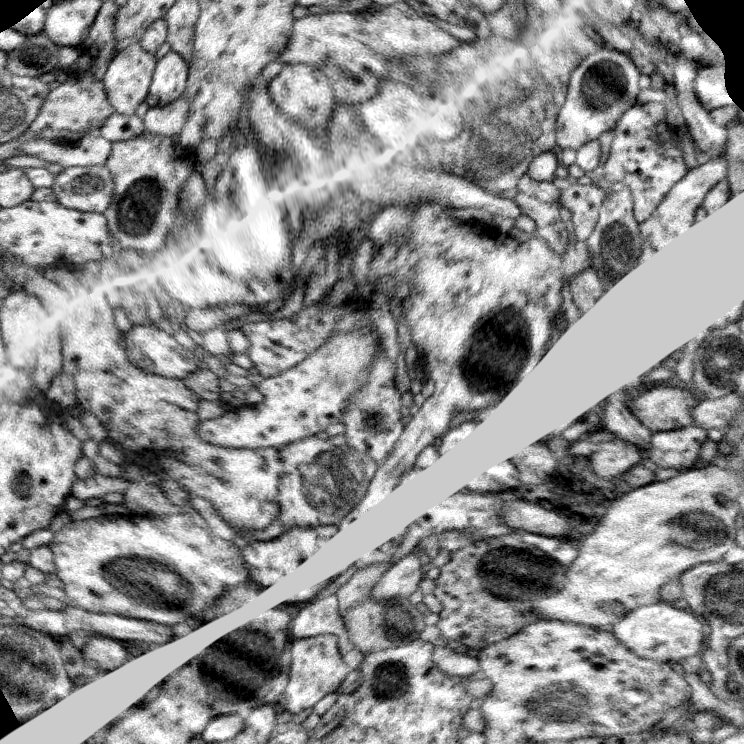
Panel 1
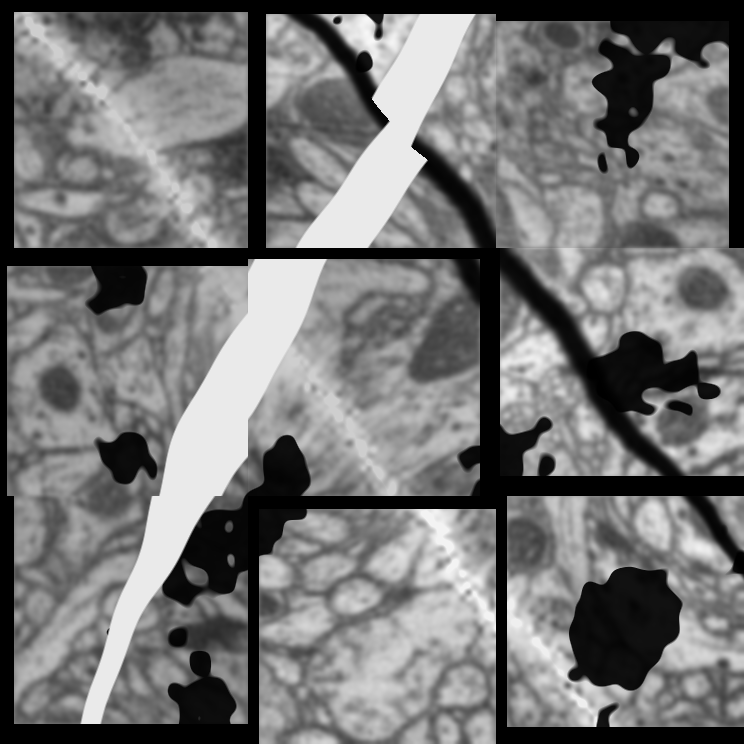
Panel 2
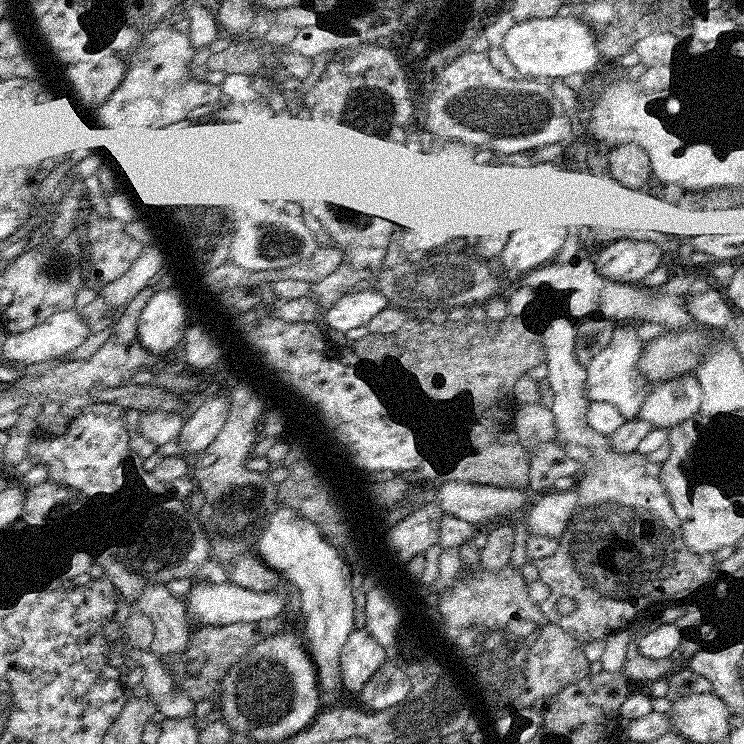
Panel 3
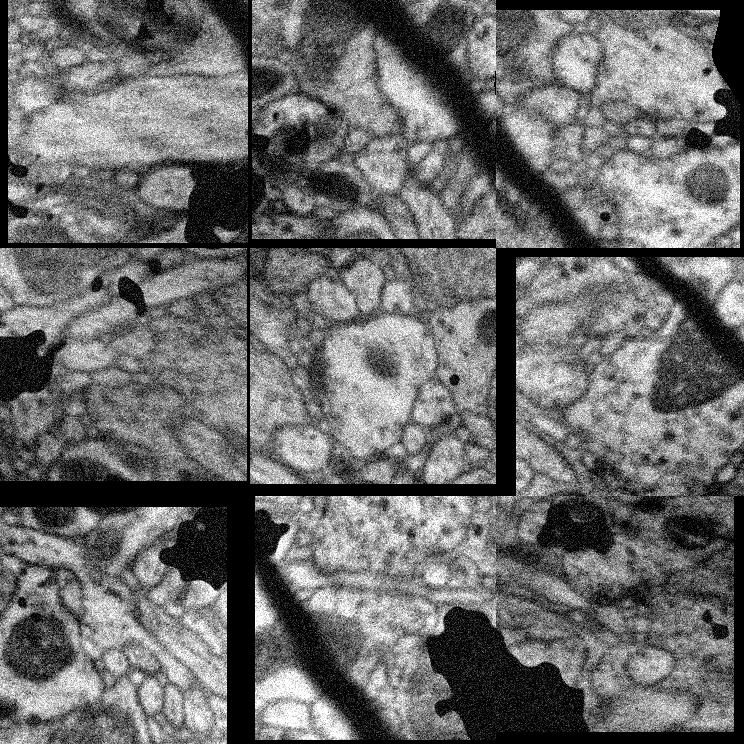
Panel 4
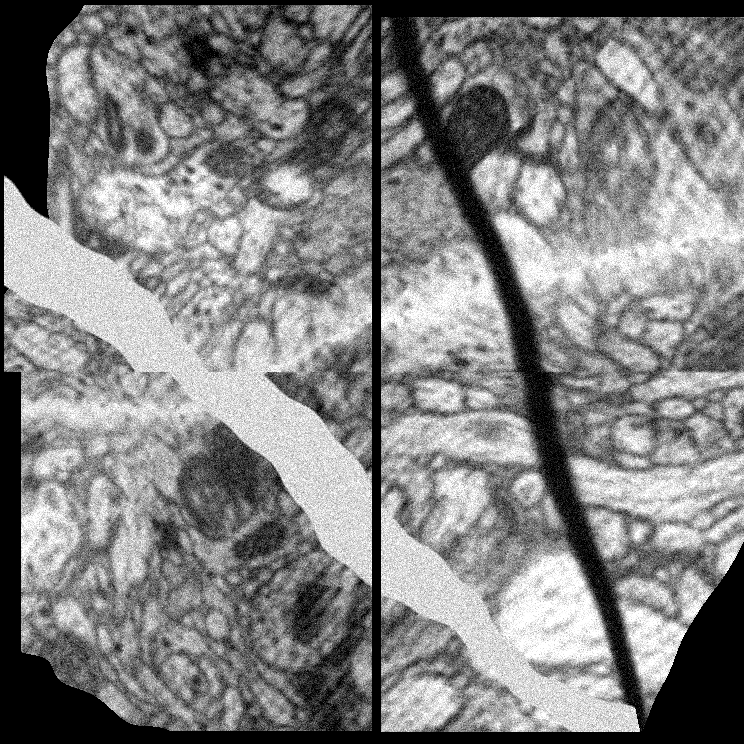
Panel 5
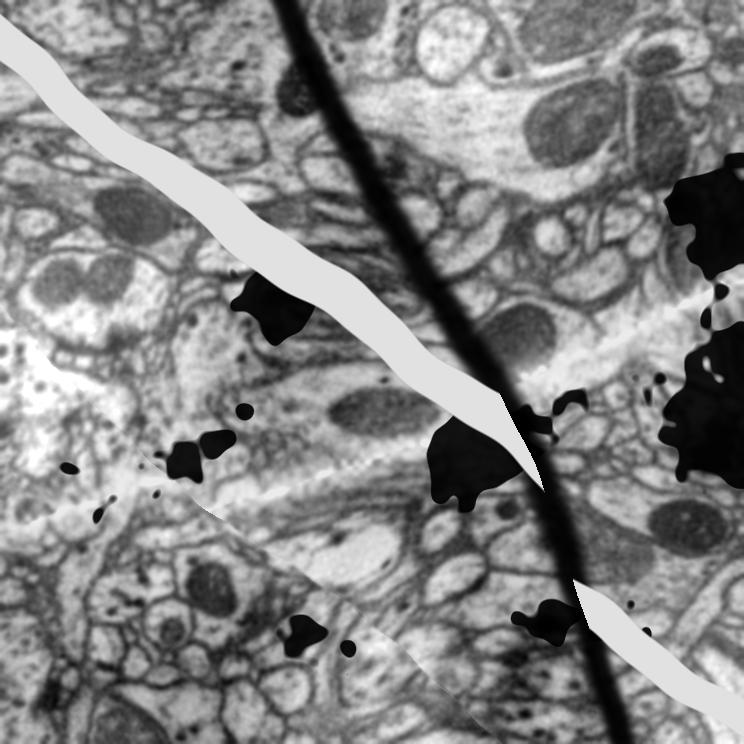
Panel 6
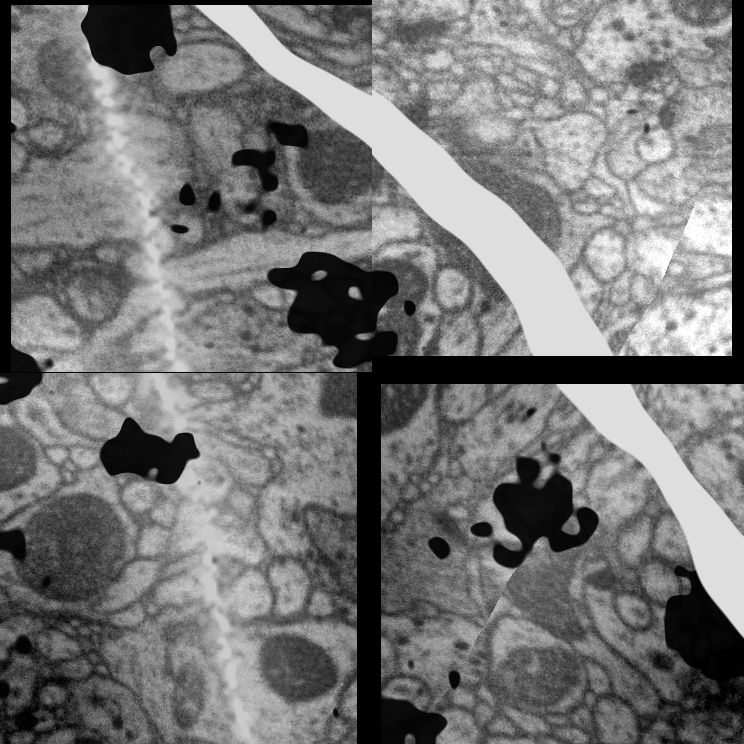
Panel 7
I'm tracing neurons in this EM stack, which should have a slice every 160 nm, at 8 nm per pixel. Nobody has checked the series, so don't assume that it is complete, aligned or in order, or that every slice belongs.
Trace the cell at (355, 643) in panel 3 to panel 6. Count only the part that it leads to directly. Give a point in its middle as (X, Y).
(286, 689)

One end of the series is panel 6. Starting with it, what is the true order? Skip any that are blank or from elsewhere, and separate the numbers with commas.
6, 1, 2, 4, 7, 5, 3

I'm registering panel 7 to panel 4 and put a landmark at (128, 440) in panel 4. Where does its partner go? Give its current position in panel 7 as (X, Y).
(90, 735)

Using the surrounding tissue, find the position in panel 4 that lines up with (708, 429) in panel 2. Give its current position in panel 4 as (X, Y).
(735, 192)

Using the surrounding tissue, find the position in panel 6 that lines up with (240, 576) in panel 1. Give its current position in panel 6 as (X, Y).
(169, 266)

